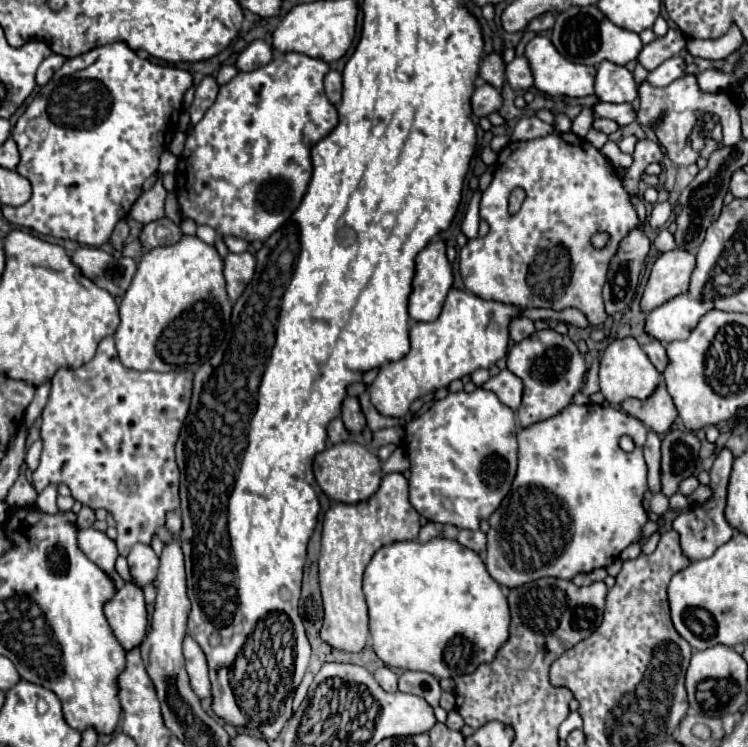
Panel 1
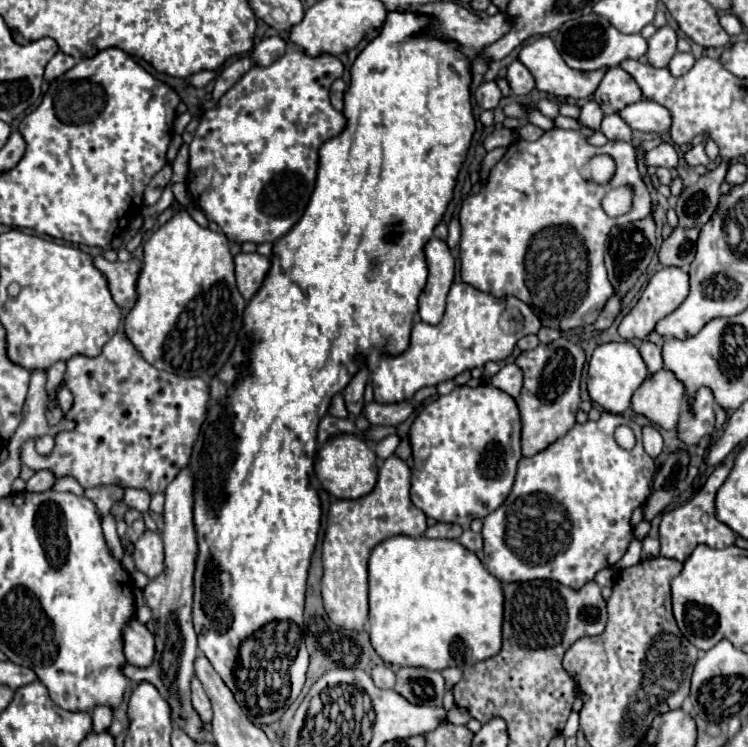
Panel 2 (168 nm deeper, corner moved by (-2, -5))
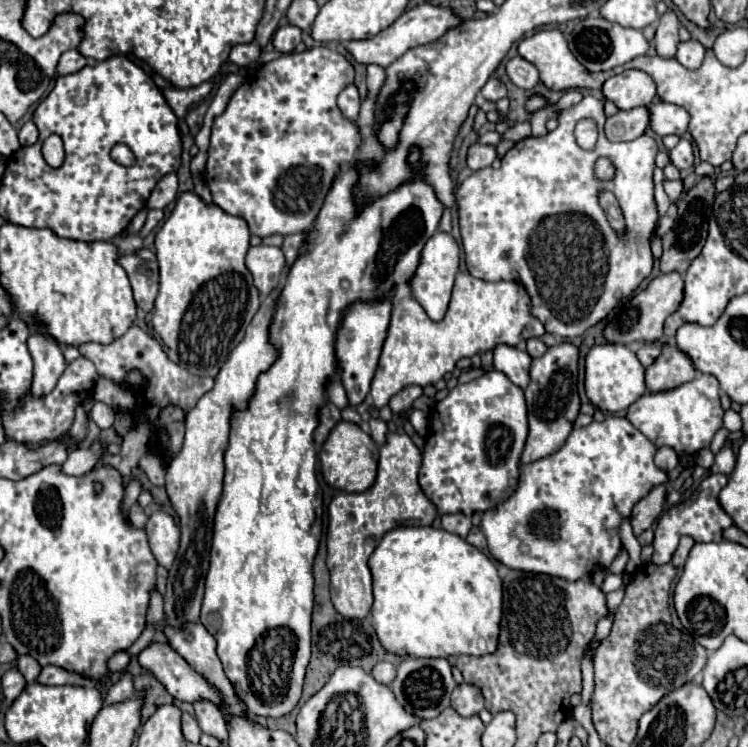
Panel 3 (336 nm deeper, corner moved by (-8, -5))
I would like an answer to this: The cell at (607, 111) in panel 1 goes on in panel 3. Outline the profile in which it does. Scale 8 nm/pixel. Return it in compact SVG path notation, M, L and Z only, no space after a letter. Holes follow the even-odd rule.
M654 101L648 105L650 109L650 127L656 135L664 137L664 135L684 135L688 129L688 113L678 107L678 105L670 105L670 103L662 103L662 101Z

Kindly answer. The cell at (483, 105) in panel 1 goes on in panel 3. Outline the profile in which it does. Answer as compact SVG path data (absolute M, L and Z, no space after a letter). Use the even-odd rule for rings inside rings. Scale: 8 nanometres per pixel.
M490 77L488 83L486 83L484 89L482 89L482 95L484 95L484 99L496 103L496 101L500 101L502 97L506 97L506 87L504 87L496 77Z

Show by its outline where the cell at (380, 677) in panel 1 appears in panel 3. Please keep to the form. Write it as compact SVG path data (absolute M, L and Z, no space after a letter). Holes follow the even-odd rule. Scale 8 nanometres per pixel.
M380 661L380 663L376 663L374 669L372 669L374 679L376 679L378 683L382 683L382 685L390 685L390 683L394 681L394 673L396 673L396 667L394 667L392 663L388 663L388 661Z

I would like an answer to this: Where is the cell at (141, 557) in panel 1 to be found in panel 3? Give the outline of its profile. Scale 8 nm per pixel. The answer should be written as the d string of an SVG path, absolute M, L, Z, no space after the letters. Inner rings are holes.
M156 511L148 519L146 533L148 533L150 549L158 565L162 565L164 569L170 569L178 551L178 541L180 541L180 529L174 523L174 519L164 511Z

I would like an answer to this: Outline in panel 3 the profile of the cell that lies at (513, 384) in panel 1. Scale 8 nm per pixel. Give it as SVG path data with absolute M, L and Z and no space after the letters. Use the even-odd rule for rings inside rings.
M500 345L494 349L494 367L502 371L520 389L526 389L530 381L530 375L528 375L530 363L532 363L532 357L526 351L520 351L516 347Z

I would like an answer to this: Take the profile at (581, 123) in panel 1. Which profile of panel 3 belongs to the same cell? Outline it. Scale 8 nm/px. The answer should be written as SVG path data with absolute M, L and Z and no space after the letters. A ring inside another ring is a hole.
M624 71L620 75L610 77L602 85L602 93L608 101L612 101L618 109L634 109L648 105L656 95L656 85L650 75L644 71Z

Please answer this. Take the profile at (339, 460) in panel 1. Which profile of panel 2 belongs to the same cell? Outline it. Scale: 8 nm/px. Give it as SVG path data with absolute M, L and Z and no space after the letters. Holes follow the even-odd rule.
M340 433L318 451L314 471L328 493L340 499L358 499L374 489L378 479L378 461L376 453L366 445L364 439L350 433Z

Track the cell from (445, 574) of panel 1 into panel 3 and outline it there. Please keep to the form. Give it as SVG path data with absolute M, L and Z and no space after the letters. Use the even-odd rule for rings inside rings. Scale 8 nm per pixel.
M398 527L382 537L368 565L374 579L372 625L388 653L446 659L452 655L490 655L498 647L502 579L496 565L466 539L434 527Z

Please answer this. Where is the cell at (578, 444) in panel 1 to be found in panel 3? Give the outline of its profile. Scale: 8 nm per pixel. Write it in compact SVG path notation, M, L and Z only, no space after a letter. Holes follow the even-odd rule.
M606 415L602 423L592 421L586 427L576 427L562 449L534 463L520 465L516 491L482 515L480 529L488 541L490 555L510 569L546 573L566 581L580 581L608 569L610 561L622 551L620 523L630 517L632 507L652 487L668 481L668 475L654 465L654 453L656 445L622 415Z

